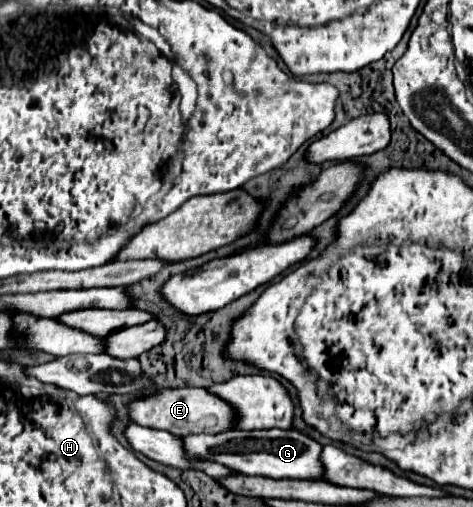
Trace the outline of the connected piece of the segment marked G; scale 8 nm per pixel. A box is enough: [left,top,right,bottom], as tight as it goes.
[183,431,325,479]

